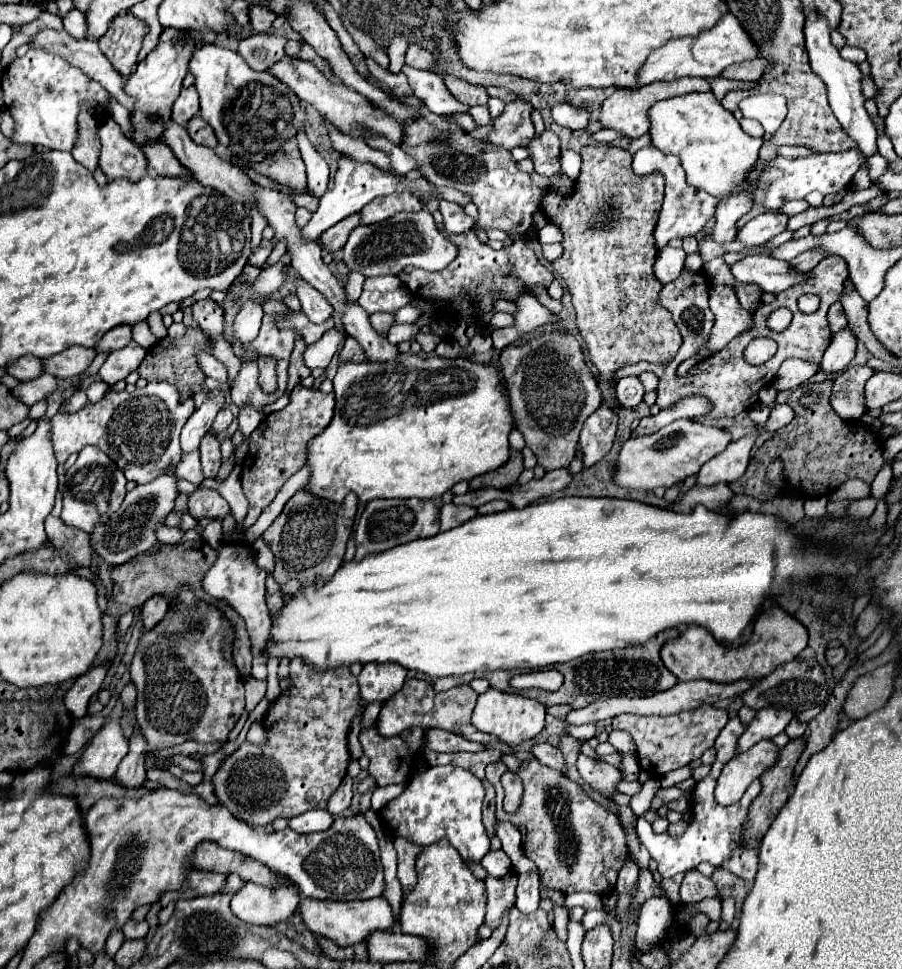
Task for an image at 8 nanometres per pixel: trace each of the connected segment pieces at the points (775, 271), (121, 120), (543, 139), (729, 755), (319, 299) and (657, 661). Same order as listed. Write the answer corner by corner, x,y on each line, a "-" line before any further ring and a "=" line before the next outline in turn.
766,255
744,257
734,265
730,265
730,271
736,281
760,285
764,293
774,293
774,295
796,283
806,281
808,277
806,273
792,271
786,261
778,261
=
112,99
112,115
110,115
120,127
122,127
122,131
124,131
124,135
126,137
132,137
132,123
130,123
130,113
118,103
118,101
114,101
=
546,129
542,135
534,137
534,141
530,141
524,149
530,153
536,173
548,175
548,177
554,173
560,173
560,163
558,163
560,139
554,131
=
730,719
726,723
726,727
720,731
716,743
714,743
714,749
716,749
716,761
711,765
711,770
708,775
696,785
694,793
692,793
692,821
688,823
688,829
686,833
676,841
672,839
668,833
662,833
662,835
656,835
652,831
652,824
645,820
644,817
638,818
636,825
636,833
638,833
638,839
642,841
642,845
650,851
652,859
656,859
658,863
658,873
662,877
672,877
676,873
684,873
688,869
694,869
698,863
702,861
708,861
712,863
714,867
730,867
728,871
732,871
734,875
746,879
746,881
752,881
756,877
756,863
758,861
732,861
734,859
734,841
740,839
740,829
742,829
742,823
746,821
746,813
748,813
748,807
750,803
758,797
760,793
760,781
754,781
752,787
746,791
746,797
742,797
738,801
738,805
730,805
730,807
722,807
714,801
714,788
717,783
717,779
721,773
723,766
734,757
736,752
736,741
738,737
746,731
747,725
742,725
740,719
=
300,275
294,279
294,285
296,285
296,295
300,299
300,305
310,321
322,323
324,319
332,317
332,305
324,301
324,295
318,289
312,289
312,285
308,285
308,281
304,281
=
668,629
668,631
652,637
644,645
584,655
580,659
558,665
558,671
564,675
564,685
558,691
550,693
544,689
526,689
526,691
518,691
518,693
538,699
546,707
566,703
572,709
582,709
582,707
590,705
592,701
598,701
604,697
616,697
616,695
628,695
628,697
644,697
646,695
648,697
652,693
662,693
666,689
672,689
672,685
676,685
678,679
662,663
660,649
666,641
676,639
678,635
680,635
678,629

